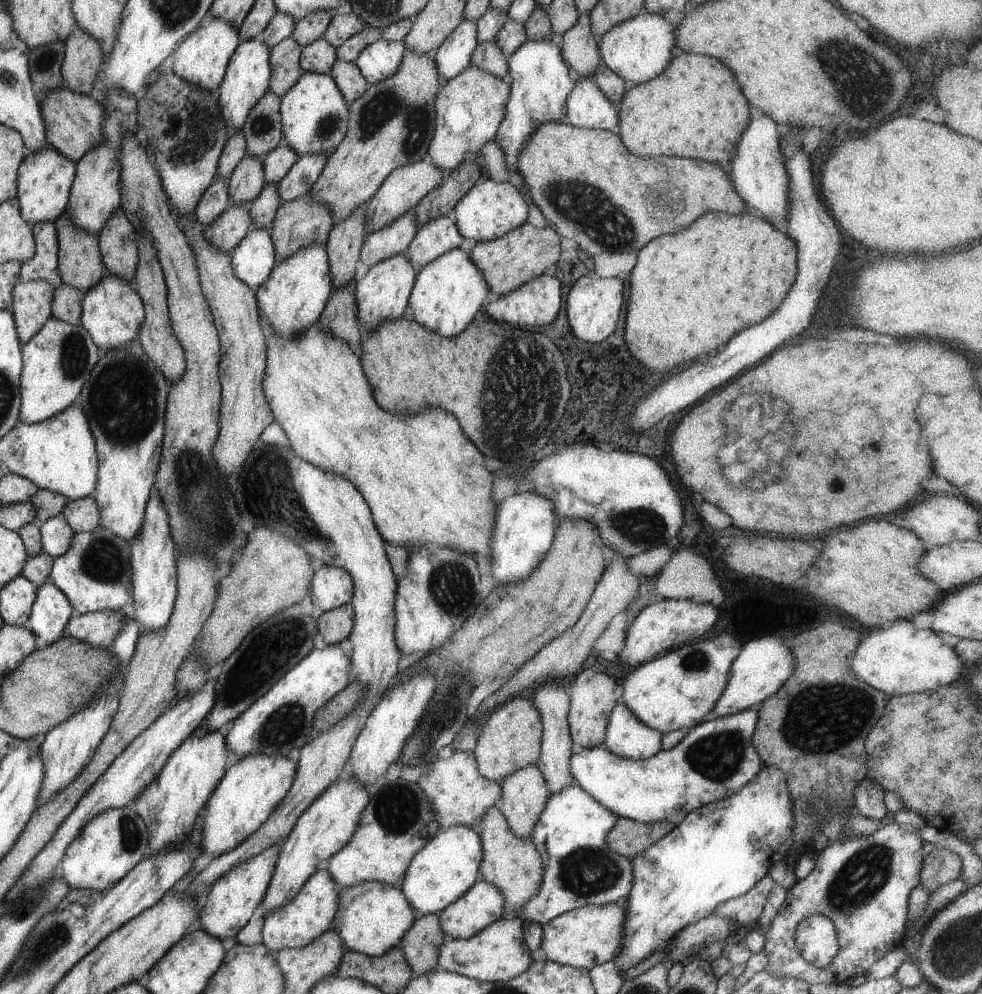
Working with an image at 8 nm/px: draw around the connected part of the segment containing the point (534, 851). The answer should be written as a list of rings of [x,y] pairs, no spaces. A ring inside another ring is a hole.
[[[494,805],[485,812],[479,835],[483,844],[483,859],[479,866],[480,878],[502,892],[504,916],[519,917],[523,906],[541,887],[544,867],[538,849],[532,840],[527,841],[511,834],[507,818],[498,805]]]

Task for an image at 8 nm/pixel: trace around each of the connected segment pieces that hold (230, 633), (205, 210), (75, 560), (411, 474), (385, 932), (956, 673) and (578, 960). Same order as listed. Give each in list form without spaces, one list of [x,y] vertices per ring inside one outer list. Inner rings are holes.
[[[258,526],[244,548],[242,558],[234,564],[226,578],[219,578],[219,594],[215,610],[194,644],[205,658],[207,668],[226,660],[244,638],[277,612],[292,606],[311,592],[313,579],[311,556],[297,545],[296,540],[268,526]]]
[[[216,177],[216,181],[207,188],[200,199],[199,206],[194,211],[194,220],[202,226],[210,226],[211,222],[230,206],[227,182]]]
[[[100,526],[92,532],[75,533],[70,548],[53,560],[49,582],[67,595],[75,614],[83,615],[108,609],[129,610],[134,603],[130,591],[131,574],[131,544]]]
[[[318,324],[312,325],[302,333],[296,334],[294,337],[284,337],[278,335],[275,331],[270,331],[263,391],[270,401],[272,412],[275,412],[277,422],[289,438],[289,447],[293,452],[306,462],[316,465],[325,473],[335,473],[339,477],[348,479],[368,503],[372,518],[386,542],[394,546],[403,546],[408,551],[424,547],[424,544],[438,545],[439,547],[455,549],[458,553],[467,553],[473,557],[480,555],[490,561],[492,554],[491,538],[493,537],[497,515],[497,504],[493,499],[492,472],[486,468],[486,458],[484,458],[484,454],[466,438],[466,434],[464,434],[462,428],[458,426],[458,420],[456,420],[450,412],[432,407],[426,408],[426,410],[421,413],[410,416],[384,412],[384,410],[376,404],[376,400],[374,400],[371,384],[368,382],[367,376],[365,375],[360,356],[343,340],[337,339],[335,336],[320,330]]]
[[[366,881],[343,889],[339,894],[338,904],[332,929],[348,949],[371,957],[382,956],[391,948],[400,946],[403,936],[418,916],[400,886],[390,886],[378,881]]]
[[[906,620],[894,623],[882,632],[873,631],[860,643],[849,663],[860,680],[893,697],[950,686],[962,676],[965,662],[954,647],[944,643],[923,622]]]
[[[627,900],[607,905],[586,905],[558,915],[542,926],[543,959],[589,971],[596,965],[614,960],[621,952]]]

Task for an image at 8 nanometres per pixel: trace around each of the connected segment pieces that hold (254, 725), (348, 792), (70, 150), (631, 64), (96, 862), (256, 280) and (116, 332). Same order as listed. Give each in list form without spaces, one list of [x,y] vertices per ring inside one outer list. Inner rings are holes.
[[[338,645],[312,649],[266,695],[234,719],[226,737],[227,747],[240,759],[250,755],[290,758],[292,750],[300,750],[315,735],[313,720],[316,711],[347,687],[350,663],[350,658]]]
[[[354,777],[338,779],[332,783],[301,815],[293,831],[281,844],[279,863],[275,876],[268,887],[267,898],[263,900],[264,916],[288,904],[304,883],[317,871],[321,860],[334,856],[349,843],[358,828],[362,812],[368,806],[370,793]]]
[[[64,86],[47,93],[42,92],[41,95],[44,95],[42,115],[47,126],[48,142],[50,146],[64,153],[70,160],[77,161],[106,139],[102,132],[106,108],[95,96],[80,95]]]
[[[643,8],[635,17],[611,28],[598,40],[602,64],[615,72],[627,85],[639,85],[656,78],[668,66],[676,52],[675,28],[663,15]]]
[[[130,806],[101,812],[83,828],[80,836],[77,836],[68,845],[64,858],[59,862],[59,866],[55,868],[56,876],[63,879],[70,886],[71,890],[106,891],[119,880],[122,880],[142,859],[151,854],[148,840],[150,830],[146,830],[147,824],[144,824],[144,821],[143,817]]]
[[[264,229],[248,232],[231,256],[236,276],[256,290],[278,264],[271,234]]]
[[[106,271],[106,276],[95,287],[84,292],[82,315],[80,326],[91,333],[99,348],[112,350],[138,338],[146,318],[146,305],[134,284]]]

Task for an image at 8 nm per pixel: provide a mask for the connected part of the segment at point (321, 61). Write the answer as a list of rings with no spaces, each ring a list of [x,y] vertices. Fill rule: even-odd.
[[[322,36],[301,50],[300,66],[303,72],[330,74],[338,60],[335,48]]]

